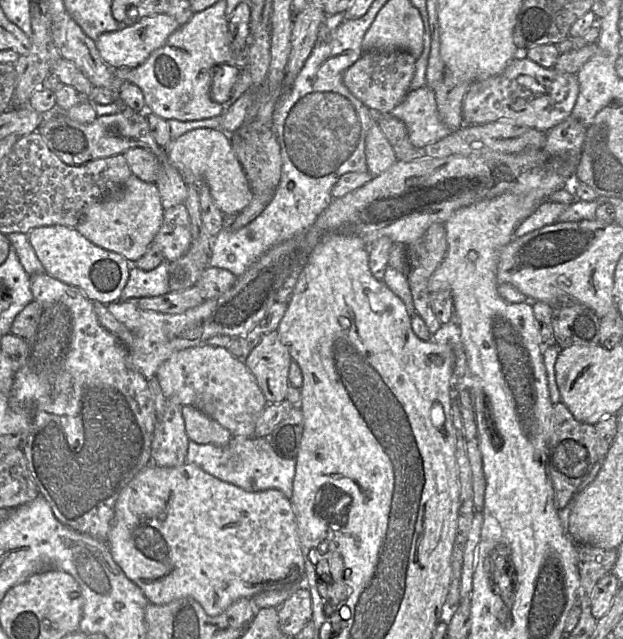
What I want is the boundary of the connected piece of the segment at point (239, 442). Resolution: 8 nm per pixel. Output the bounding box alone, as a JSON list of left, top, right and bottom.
[186,436,296,499]

